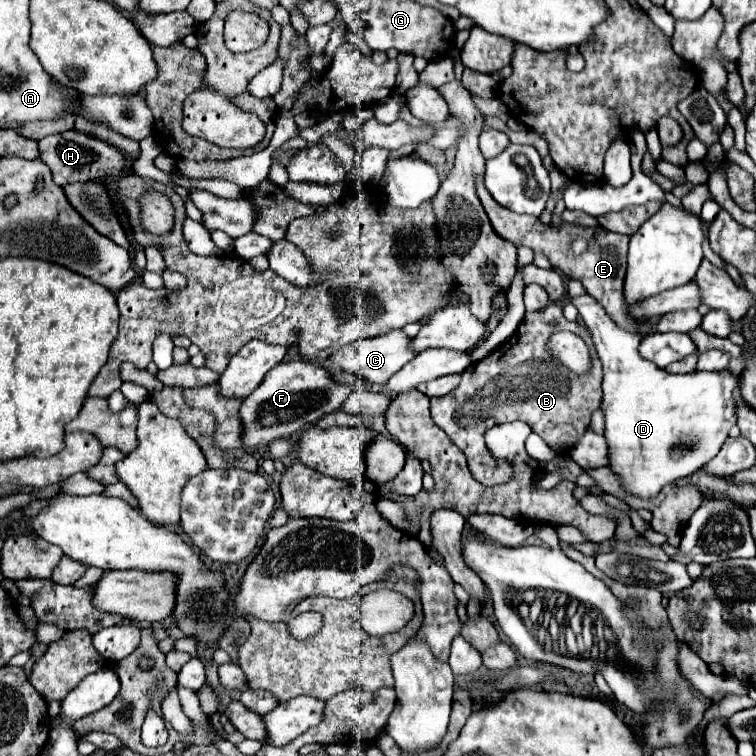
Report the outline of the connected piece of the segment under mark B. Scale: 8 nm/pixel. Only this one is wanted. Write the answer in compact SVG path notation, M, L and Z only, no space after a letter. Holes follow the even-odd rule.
M549 304L547 308L525 316L515 336L507 338L487 358L471 364L463 372L461 386L455 392L431 398L431 418L467 456L473 478L483 486L497 486L513 478L513 468L507 460L493 460L483 434L495 424L521 420L527 422L549 448L559 454L569 454L569 448L573 448L575 440L583 436L591 422L591 414L601 404L601 380L601 362L587 328L579 322L569 322L559 304ZM559 330L569 330L581 336L589 346L591 368L585 376L571 372L547 352L547 340Z

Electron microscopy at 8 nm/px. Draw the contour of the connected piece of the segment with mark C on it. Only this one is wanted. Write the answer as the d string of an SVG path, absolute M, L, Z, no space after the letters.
M389 330L381 336L355 340L353 344L343 346L331 356L335 368L341 368L345 372L355 372L369 384L387 384L387 380L413 358L415 358L415 352L411 350L411 338L403 330Z

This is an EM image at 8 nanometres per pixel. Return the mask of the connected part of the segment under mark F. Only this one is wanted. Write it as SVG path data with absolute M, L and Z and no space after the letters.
M291 360L279 364L279 368L273 368L265 376L263 384L243 400L241 420L245 426L243 434L245 448L263 450L277 438L293 436L293 432L311 426L313 420L317 422L325 414L339 410L353 390L355 390L353 384L335 382L323 366L311 360Z

